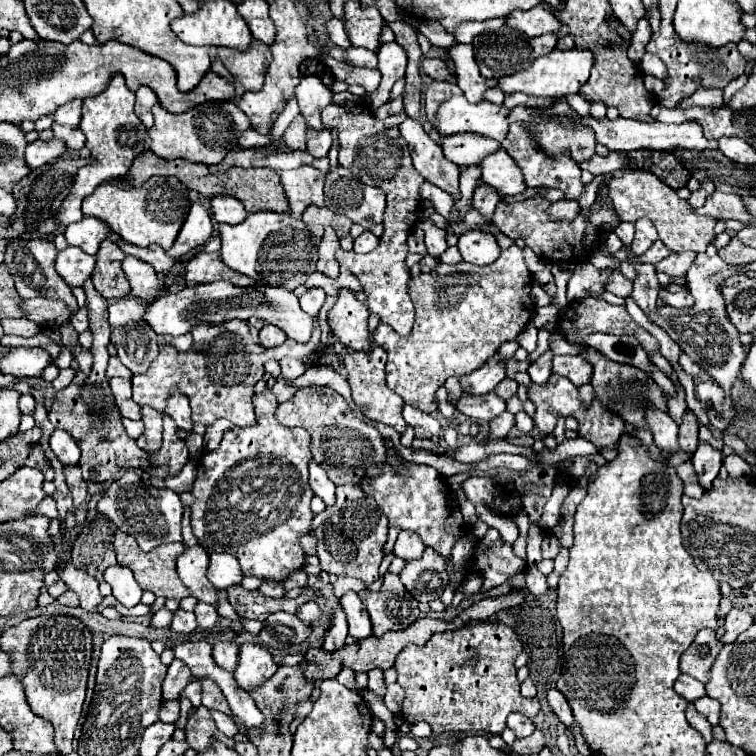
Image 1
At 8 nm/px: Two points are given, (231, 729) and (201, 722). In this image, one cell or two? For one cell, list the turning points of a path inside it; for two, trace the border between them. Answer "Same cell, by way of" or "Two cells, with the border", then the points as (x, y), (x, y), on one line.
Two cells, with the border (210, 710), (210, 715), (216, 727), (226, 737), (233, 738)

